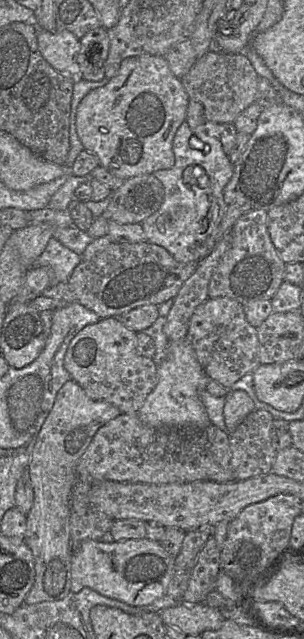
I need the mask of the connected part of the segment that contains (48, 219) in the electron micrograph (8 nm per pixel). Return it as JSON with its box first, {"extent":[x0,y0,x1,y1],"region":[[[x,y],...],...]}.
{"extent":[29,207,93,256],"region":[[[47,207],[29,211],[29,214],[29,225],[49,225],[52,228],[53,237],[80,256],[93,240],[91,236],[76,226],[69,210],[59,211]]]}

